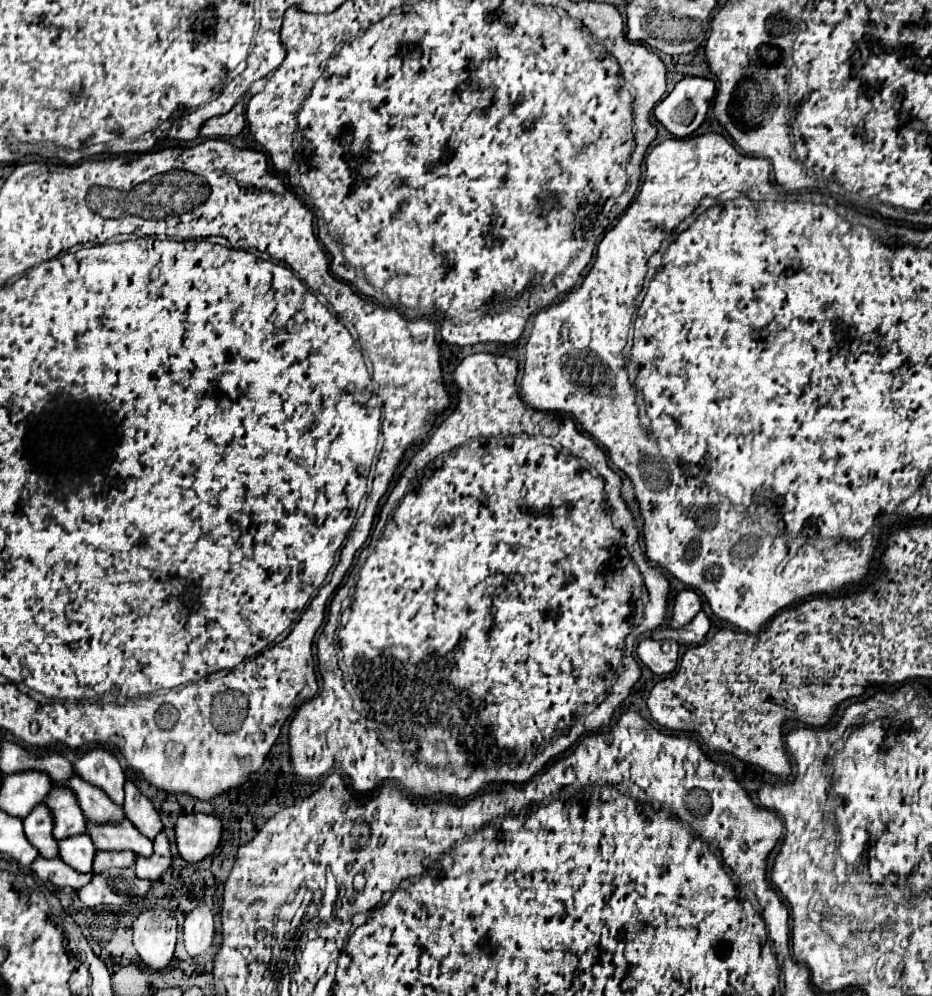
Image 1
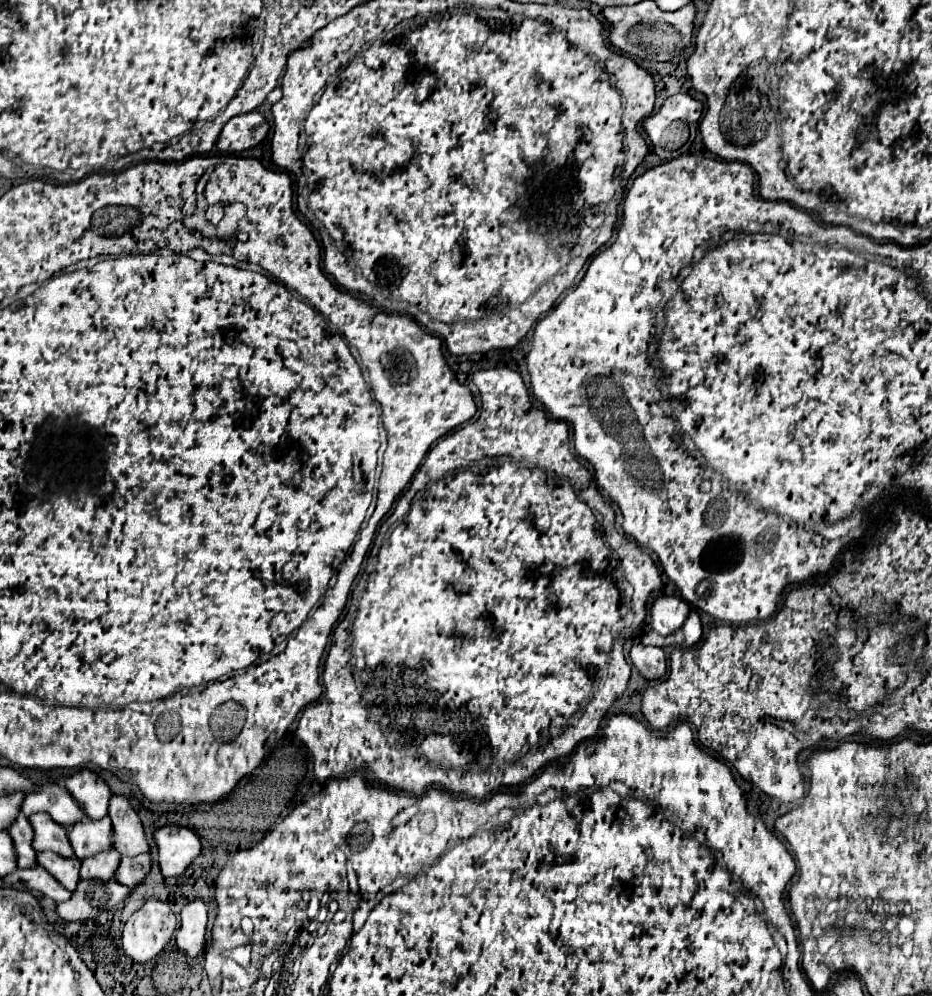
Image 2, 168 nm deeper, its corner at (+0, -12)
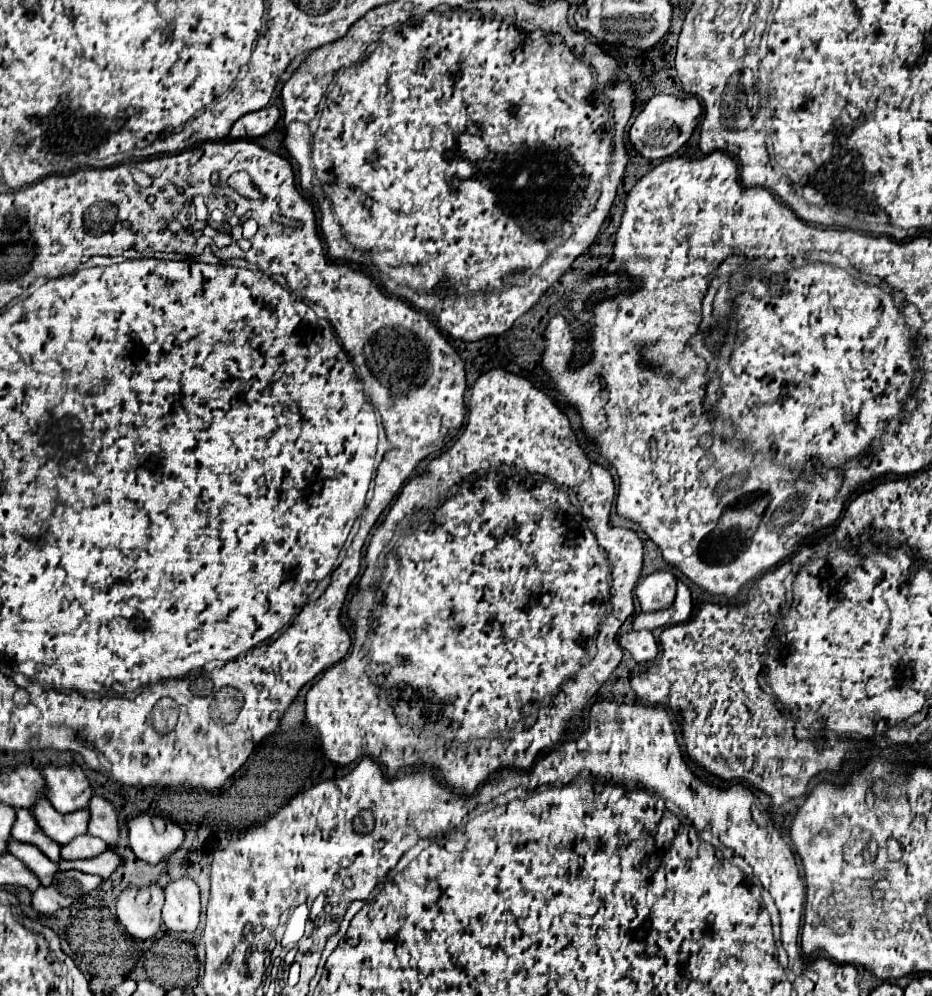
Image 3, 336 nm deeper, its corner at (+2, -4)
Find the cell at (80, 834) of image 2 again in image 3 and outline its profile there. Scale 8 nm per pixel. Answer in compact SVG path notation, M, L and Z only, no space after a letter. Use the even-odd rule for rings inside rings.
M41 799L33 809L33 815L43 829L45 835L51 835L53 841L59 845L67 845L75 835L87 833L87 811L75 811L75 813L59 813L47 799Z

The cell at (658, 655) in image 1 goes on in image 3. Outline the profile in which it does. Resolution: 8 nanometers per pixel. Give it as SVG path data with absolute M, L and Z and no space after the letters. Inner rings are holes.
M629 631L619 637L619 645L627 649L635 661L651 661L657 657L657 641L651 631Z

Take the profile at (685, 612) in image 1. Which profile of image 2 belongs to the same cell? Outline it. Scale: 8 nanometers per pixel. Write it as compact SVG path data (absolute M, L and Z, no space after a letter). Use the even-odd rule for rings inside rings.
M657 595L649 609L651 613L651 629L659 635L671 635L681 627L685 615L689 615L691 607L677 595Z

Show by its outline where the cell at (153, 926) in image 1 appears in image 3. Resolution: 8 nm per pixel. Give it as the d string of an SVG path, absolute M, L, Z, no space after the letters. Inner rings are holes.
M149 885L143 889L127 889L117 899L117 919L125 927L125 931L141 941L151 939L163 919L163 889L157 885Z

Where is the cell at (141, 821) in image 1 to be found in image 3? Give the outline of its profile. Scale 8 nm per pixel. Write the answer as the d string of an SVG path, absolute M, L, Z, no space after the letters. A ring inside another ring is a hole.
M93 795L89 805L91 821L89 821L89 833L103 839L107 845L115 845L121 837L119 827L119 809L107 801L105 797Z

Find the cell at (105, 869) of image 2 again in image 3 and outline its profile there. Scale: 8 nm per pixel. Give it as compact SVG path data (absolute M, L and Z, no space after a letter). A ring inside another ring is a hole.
M79 835L71 843L63 845L61 859L63 861L77 861L77 859L91 859L95 855L101 855L107 851L107 845L93 835Z

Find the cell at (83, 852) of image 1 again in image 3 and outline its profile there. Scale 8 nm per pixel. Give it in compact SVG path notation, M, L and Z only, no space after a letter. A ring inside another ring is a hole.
M9 843L9 853L13 853L17 859L21 859L39 879L43 887L49 887L55 881L55 873L59 871L57 863L51 863L51 859L47 859L47 855L43 855L37 847L31 847L27 843Z

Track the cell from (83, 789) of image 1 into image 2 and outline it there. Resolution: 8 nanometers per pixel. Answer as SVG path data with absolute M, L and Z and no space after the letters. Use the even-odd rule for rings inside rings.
M55 783L39 785L33 791L25 793L25 799L21 803L21 813L25 817L33 813L49 813L51 819L63 827L69 827L73 819L85 817L81 815L81 809L77 807L77 803L73 803L71 795Z

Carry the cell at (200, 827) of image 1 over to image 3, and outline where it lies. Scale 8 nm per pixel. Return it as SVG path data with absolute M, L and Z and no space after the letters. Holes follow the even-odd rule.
M139 815L131 819L127 825L129 825L129 847L139 859L151 865L159 865L163 859L173 855L185 841L185 831L171 819L167 821L163 833L155 829L151 815Z

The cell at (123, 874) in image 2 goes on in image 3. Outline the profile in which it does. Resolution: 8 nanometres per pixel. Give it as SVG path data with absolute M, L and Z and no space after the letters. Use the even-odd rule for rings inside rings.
M107 849L103 855L95 859L85 859L85 861L59 861L59 869L79 869L83 873L91 875L101 875L101 877L111 877L111 873L121 865L121 857L113 851Z

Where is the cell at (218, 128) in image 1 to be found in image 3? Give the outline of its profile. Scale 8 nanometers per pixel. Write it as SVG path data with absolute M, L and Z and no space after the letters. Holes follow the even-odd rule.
M269 105L263 111L253 111L251 115L243 115L243 119L237 119L237 123L233 123L229 131L229 139L261 137L273 129L277 119L279 119L279 109L275 105Z

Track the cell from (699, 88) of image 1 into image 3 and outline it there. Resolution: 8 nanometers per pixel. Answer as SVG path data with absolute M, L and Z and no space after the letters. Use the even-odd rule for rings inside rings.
M655 95L633 121L629 129L629 139L645 159L665 159L673 155L691 137L695 125L699 123L699 117L701 105L695 97L679 99L675 95Z

